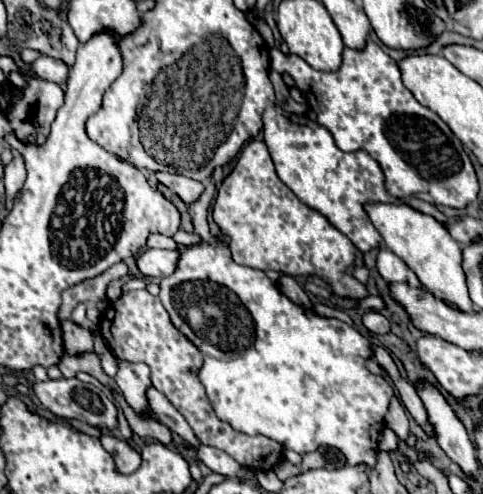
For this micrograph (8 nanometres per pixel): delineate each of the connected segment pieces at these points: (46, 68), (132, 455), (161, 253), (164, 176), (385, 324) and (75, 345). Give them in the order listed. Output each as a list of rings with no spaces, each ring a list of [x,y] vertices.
[[[41,56],[37,58],[33,64],[31,64],[33,72],[43,78],[43,80],[49,80],[49,82],[55,82],[55,84],[65,84],[67,82],[67,76],[69,76],[69,68],[67,64],[63,64],[63,60],[55,60],[51,56]]]
[[[105,434],[103,436],[103,446],[105,450],[115,458],[115,464],[117,464],[117,470],[123,472],[123,474],[131,474],[139,468],[141,464],[141,454],[127,442],[127,440],[121,440],[121,438],[115,438],[113,434]]]
[[[143,250],[137,256],[137,266],[139,270],[149,278],[163,278],[171,276],[175,272],[175,260],[179,260],[179,250]]]
[[[155,172],[155,178],[159,184],[167,186],[171,192],[175,192],[187,206],[193,204],[201,192],[203,192],[203,184],[197,182],[197,180],[191,180],[187,176],[181,176],[181,174],[169,174],[169,172]]]
[[[375,310],[365,312],[363,324],[365,324],[373,334],[387,334],[387,332],[389,332],[389,320],[387,320],[381,312],[375,312]]]
[[[71,320],[61,322],[61,330],[63,330],[63,342],[65,342],[65,350],[69,354],[81,354],[81,352],[89,352],[93,348],[93,338],[95,332],[91,328],[79,326]]]

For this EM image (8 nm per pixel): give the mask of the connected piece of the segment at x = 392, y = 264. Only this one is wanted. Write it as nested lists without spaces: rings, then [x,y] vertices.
[[[379,248],[377,270],[385,282],[407,282],[411,286],[421,286],[415,272],[409,270],[409,266],[399,256],[395,256],[389,248]]]

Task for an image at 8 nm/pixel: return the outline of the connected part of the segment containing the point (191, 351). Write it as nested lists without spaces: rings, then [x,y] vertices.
[[[131,290],[101,314],[99,330],[111,352],[119,360],[127,362],[145,362],[151,368],[153,388],[163,392],[167,398],[175,400],[175,408],[193,428],[195,436],[217,450],[227,452],[241,466],[249,470],[271,470],[283,460],[283,446],[265,436],[247,436],[233,430],[227,422],[219,420],[207,400],[205,388],[197,376],[203,360],[195,344],[191,344],[177,328],[173,328],[167,310],[163,308],[157,296],[151,296],[147,290]]]

